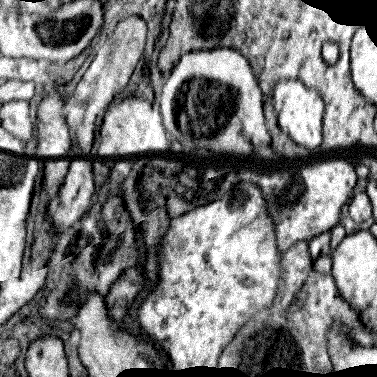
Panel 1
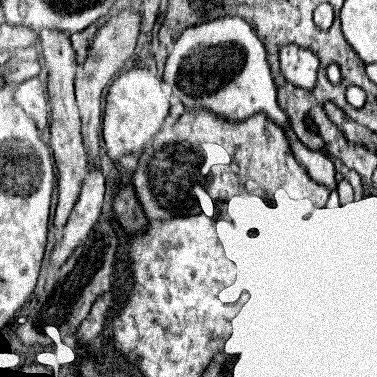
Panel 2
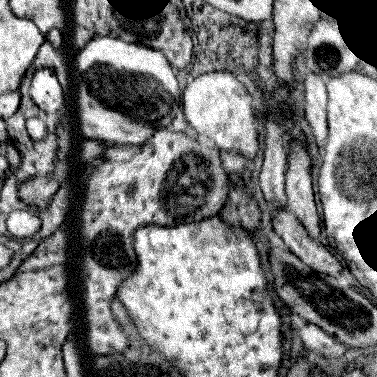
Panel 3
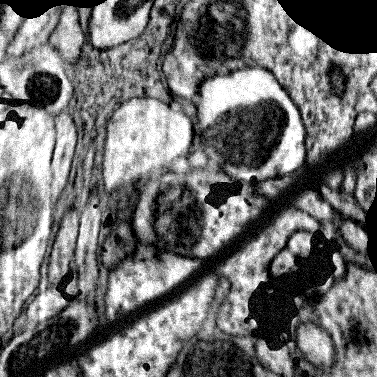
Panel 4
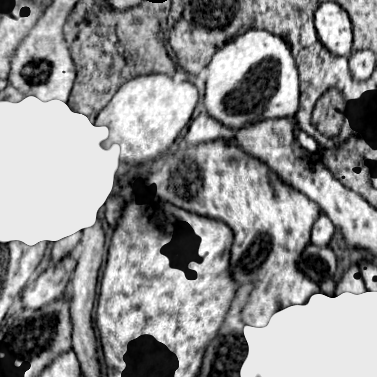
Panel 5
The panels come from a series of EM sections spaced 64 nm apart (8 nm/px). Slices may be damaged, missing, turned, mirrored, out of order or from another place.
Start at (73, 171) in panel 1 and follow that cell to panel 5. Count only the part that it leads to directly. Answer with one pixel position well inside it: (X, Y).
(50, 287)

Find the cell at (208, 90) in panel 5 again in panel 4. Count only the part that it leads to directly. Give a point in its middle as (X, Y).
(254, 132)

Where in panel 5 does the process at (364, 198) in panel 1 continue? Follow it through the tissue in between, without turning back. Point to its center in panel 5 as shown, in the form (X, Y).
(323, 230)

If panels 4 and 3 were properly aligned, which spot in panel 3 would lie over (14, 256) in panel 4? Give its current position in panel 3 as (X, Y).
(354, 212)

